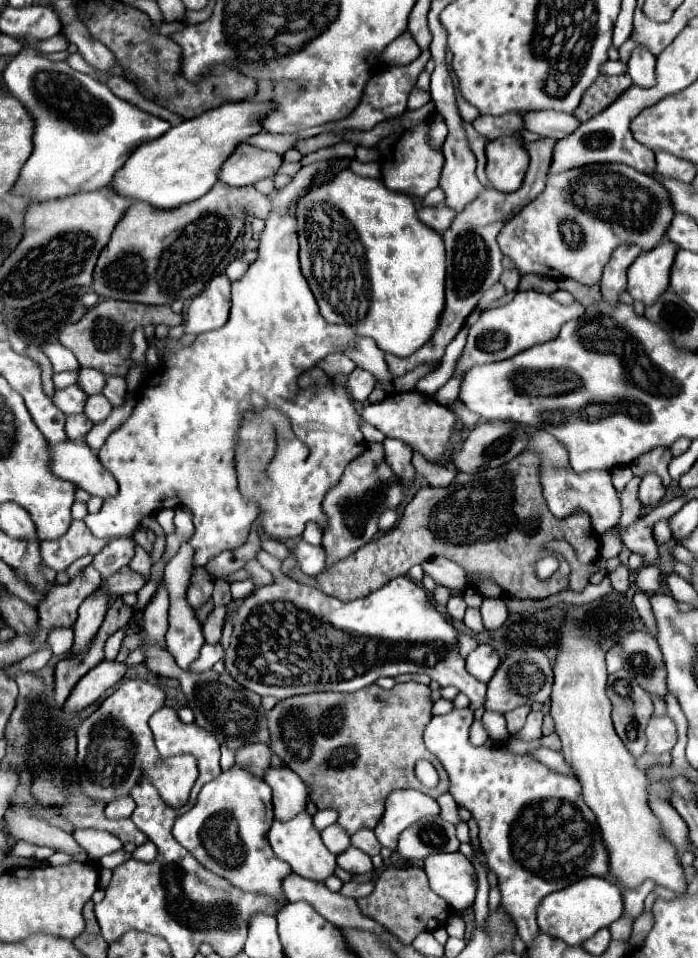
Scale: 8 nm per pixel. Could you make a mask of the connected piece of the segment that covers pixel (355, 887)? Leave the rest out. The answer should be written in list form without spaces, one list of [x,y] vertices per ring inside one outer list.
[[[349,881],[349,883],[345,883],[345,885],[343,885],[341,893],[343,893],[345,897],[353,897],[353,899],[359,899],[359,897],[365,897],[365,895],[369,895],[369,893],[373,891],[373,887],[375,887],[375,883],[373,883],[373,881],[365,881],[365,883]]]

